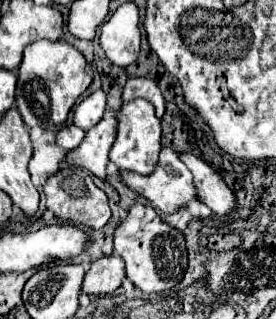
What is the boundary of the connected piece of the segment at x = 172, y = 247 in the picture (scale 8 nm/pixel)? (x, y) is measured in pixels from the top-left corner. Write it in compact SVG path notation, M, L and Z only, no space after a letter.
M135 204L129 208L129 216L115 230L115 252L125 260L127 278L141 292L165 292L177 286L187 272L187 248L185 236L177 228L159 220L159 214L151 206Z

